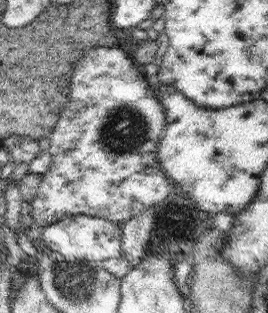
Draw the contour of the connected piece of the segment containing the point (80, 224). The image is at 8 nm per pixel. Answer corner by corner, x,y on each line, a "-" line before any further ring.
73,215
59,219
44,228
42,242
54,252
64,255
65,258
101,263
109,258
125,257
121,247
122,225
115,223
115,221
91,217
91,215

